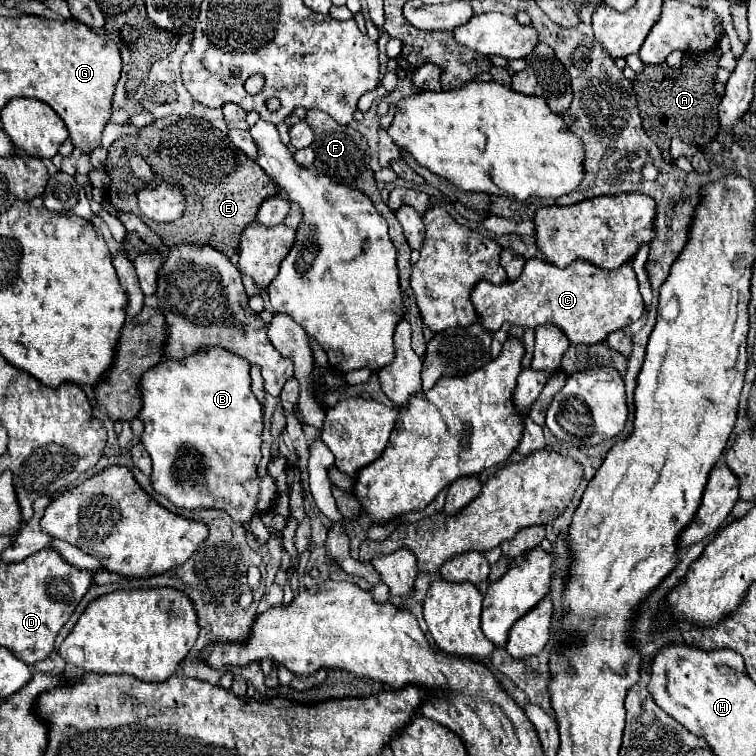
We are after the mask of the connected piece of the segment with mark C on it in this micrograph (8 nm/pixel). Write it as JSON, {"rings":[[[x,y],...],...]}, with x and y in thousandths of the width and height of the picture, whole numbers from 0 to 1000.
{"rings":[[[710,340],[694,348],[684,372],[665,377],[634,372],[623,385],[623,401],[644,440],[660,438],[671,425],[700,435],[734,430],[750,443],[755,456],[787,456],[800,451],[806,440],[843,425],[853,409],[835,348],[811,358],[798,358],[776,345],[761,345],[739,356]]]}

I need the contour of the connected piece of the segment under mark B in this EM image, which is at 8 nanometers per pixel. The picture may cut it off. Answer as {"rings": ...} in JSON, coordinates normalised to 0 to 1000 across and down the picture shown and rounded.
{"rings":[[[269,462],[269,467],[255,467],[253,472],[242,472],[242,478],[218,475],[189,493],[184,515],[189,536],[181,552],[192,562],[187,586],[202,610],[200,639],[208,652],[247,676],[295,673],[316,692],[329,689],[337,676],[348,679],[361,668],[366,655],[361,634],[340,631],[348,544],[332,520],[329,480],[321,472],[300,462]]]}

